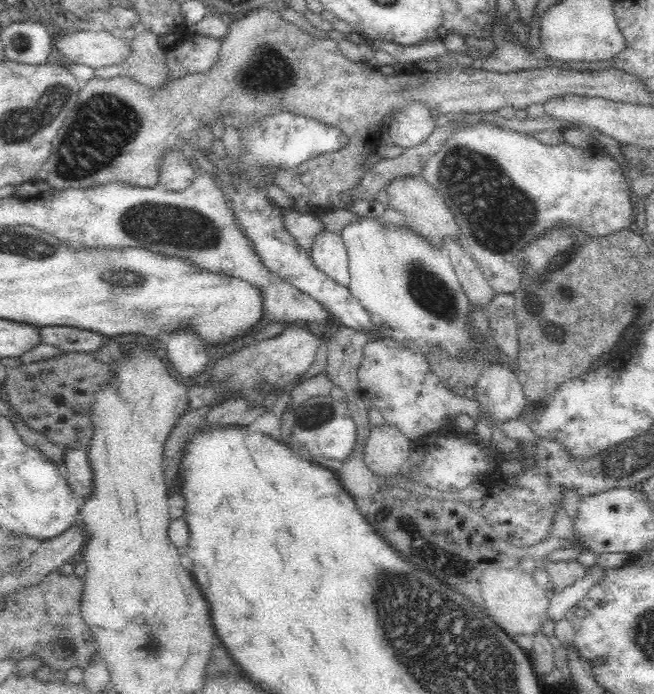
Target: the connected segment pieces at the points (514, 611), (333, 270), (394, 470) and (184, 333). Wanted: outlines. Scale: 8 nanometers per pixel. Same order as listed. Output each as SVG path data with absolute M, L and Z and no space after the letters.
M487 567L479 578L481 595L485 600L484 610L496 625L500 626L506 634L527 634L532 636L541 631L544 623L549 620L549 596L533 579L533 576L522 571L521 568L507 569Z
M322 230L314 236L310 258L314 266L338 284L350 284L349 262L346 245L340 232Z
M390 425L371 426L364 445L366 466L376 476L398 476L409 460L411 440Z
M182 327L169 335L166 346L168 366L174 375L193 378L206 370L209 358L206 343L192 329Z

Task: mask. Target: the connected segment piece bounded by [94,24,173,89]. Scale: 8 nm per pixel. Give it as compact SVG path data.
M140 24L135 28L135 37L130 40L130 54L118 65L94 69L94 77L109 80L113 76L128 76L144 86L154 89L173 80L167 78L166 51L158 42L159 35Z

